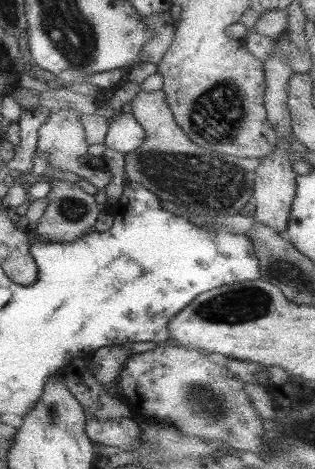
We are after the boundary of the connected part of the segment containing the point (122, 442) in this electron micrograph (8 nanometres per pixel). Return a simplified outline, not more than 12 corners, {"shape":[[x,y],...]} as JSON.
{"shape":[[86,421],[93,443],[136,450],[142,433],[131,421]]}

